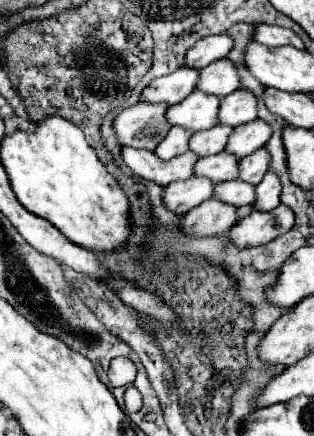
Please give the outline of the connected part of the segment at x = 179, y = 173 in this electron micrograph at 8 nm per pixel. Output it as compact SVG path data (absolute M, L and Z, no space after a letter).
M124 147L122 159L136 177L152 179L158 185L166 187L178 179L190 179L190 175L194 175L194 161L198 161L200 157L196 153L186 151L184 155L178 155L170 161L162 161L148 149Z

